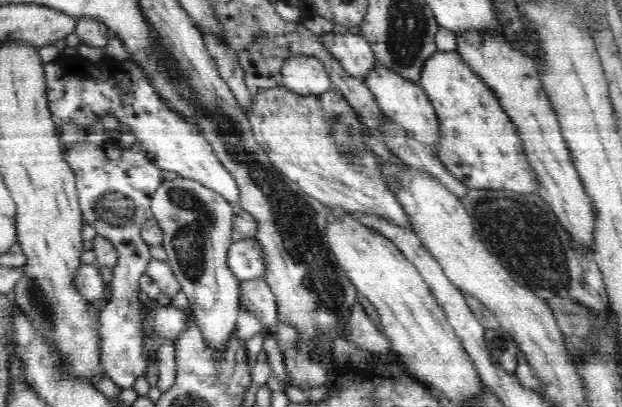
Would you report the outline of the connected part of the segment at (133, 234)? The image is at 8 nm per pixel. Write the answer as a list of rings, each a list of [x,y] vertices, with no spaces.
[[[82,141],[67,146],[64,154],[75,175],[83,222],[94,227],[97,234],[108,238],[118,252],[109,285],[110,299],[103,306],[99,305],[100,368],[120,389],[132,388],[135,381],[145,375],[147,368],[145,337],[140,322],[140,305],[144,298],[139,293],[139,279],[146,274],[152,256],[141,231],[144,222],[153,217],[150,205],[158,186],[165,179],[162,170],[154,160],[150,160],[150,156],[146,156],[146,150],[138,142],[112,153],[104,149],[104,144]]]

